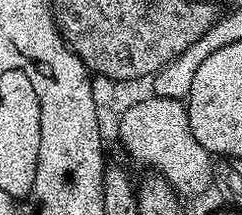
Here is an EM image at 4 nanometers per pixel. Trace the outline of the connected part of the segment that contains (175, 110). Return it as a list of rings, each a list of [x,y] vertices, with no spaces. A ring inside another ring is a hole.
[[[153,97],[142,100],[141,103],[134,104],[129,111],[122,115],[120,121],[120,135],[118,144],[123,144],[123,149],[139,165],[144,165],[144,170],[160,173],[170,183],[171,186],[184,198],[190,199],[198,193],[203,193],[206,189],[210,190],[213,185],[213,157],[208,153],[201,143],[193,135],[189,127],[189,115],[187,106],[182,100],[177,98]]]

